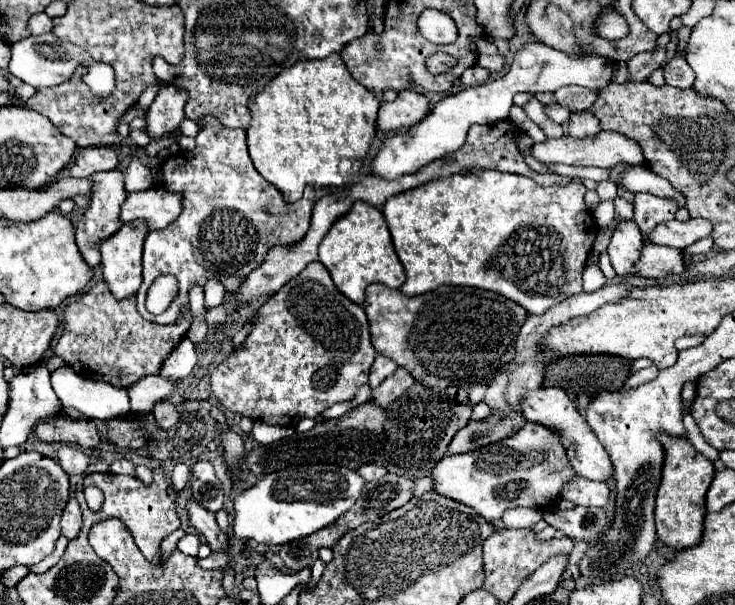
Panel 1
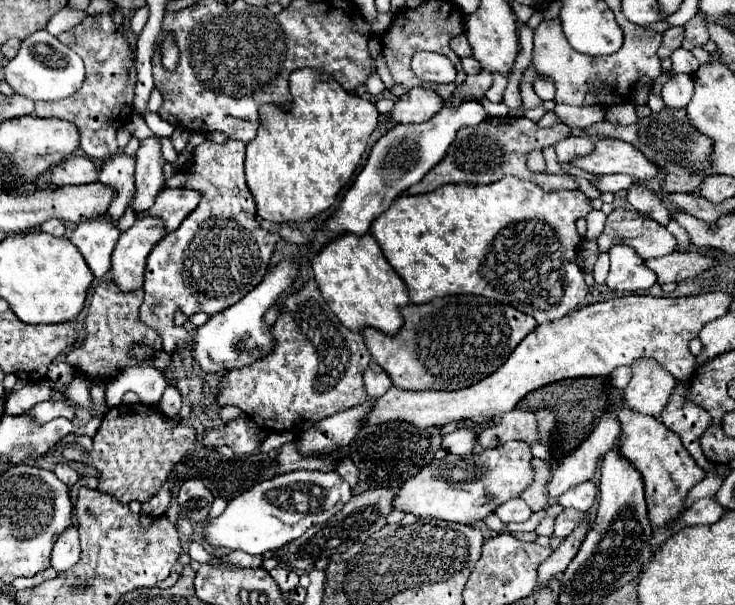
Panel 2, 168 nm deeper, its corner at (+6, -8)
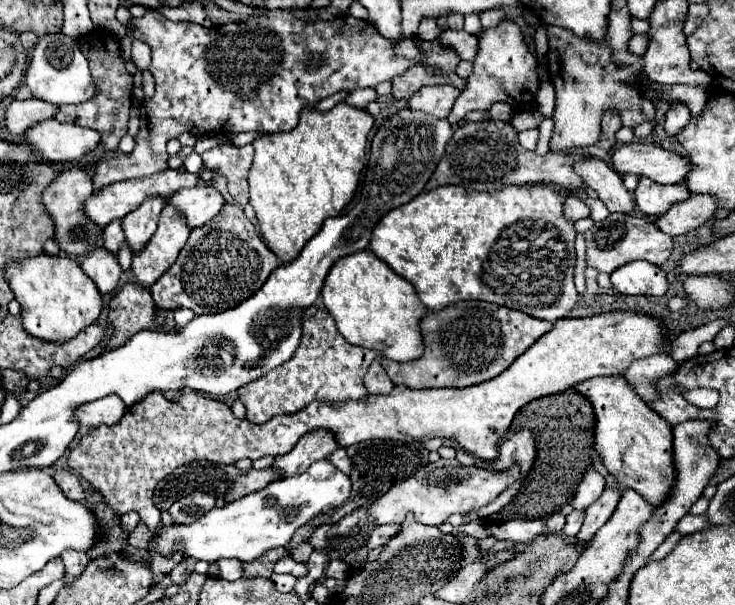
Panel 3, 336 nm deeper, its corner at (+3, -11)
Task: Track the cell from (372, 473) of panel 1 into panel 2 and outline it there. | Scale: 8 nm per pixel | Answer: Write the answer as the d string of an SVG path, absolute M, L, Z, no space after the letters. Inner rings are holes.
M342 460L340 466L336 468L336 472L338 472L352 488L356 488L356 484L358 484L358 468L356 468L350 460Z

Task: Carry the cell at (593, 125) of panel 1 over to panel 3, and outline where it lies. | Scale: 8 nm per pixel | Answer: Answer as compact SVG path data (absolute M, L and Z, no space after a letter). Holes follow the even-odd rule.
M583 159L583 161L579 161L577 165L575 165L575 171L577 171L577 175L581 175L583 177L583 183L585 185L589 185L591 189L595 189L597 193L599 193L599 199L607 205L607 209L611 211L611 213L631 213L633 211L633 207L635 207L635 203L633 203L633 197L631 197L631 193L625 189L625 185L623 185L623 179L605 163L605 161L601 161L601 159Z

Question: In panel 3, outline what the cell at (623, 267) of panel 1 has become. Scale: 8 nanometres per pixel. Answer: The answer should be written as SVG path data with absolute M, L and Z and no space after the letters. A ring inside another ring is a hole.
M631 261L611 273L613 289L623 295L653 295L661 297L667 293L669 283L665 271L645 261Z

